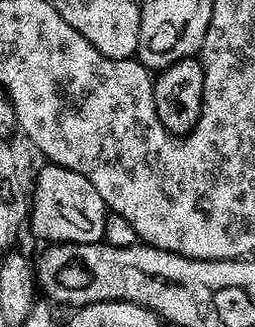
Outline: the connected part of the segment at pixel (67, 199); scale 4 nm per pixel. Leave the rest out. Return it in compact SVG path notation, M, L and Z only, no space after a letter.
M49 164L52 173L44 168L35 178L34 196L31 198L30 228L47 243L57 245L99 245L105 240L102 235L102 209L108 204L98 195L94 183L73 169L61 169Z

